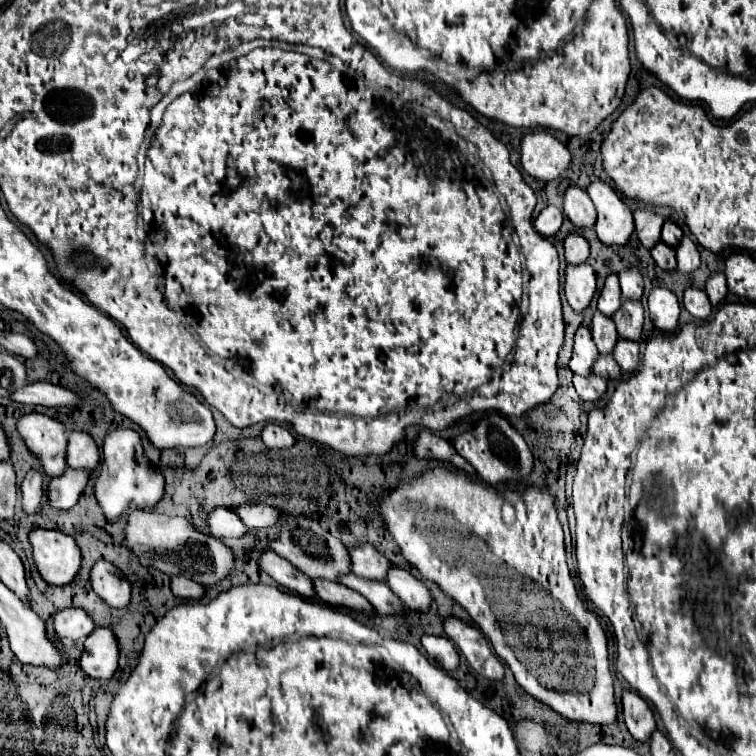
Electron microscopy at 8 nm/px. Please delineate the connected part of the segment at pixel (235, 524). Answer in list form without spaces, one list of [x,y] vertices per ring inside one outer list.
[[[218,507],[212,517],[208,519],[210,523],[210,531],[216,537],[244,537],[248,527],[244,527],[242,519],[236,515],[236,511],[226,509],[226,507]]]

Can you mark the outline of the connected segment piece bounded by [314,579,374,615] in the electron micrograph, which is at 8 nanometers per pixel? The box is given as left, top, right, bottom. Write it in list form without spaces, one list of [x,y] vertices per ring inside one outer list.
[[[316,579],[314,587],[316,587],[316,595],[326,605],[346,607],[346,609],[352,609],[352,611],[358,611],[358,613],[374,615],[374,607],[358,591],[352,591],[350,587],[344,587],[342,583]]]

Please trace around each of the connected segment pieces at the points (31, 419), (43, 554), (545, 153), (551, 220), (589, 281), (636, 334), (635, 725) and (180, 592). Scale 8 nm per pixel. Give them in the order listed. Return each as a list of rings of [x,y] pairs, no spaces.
[[[30,413],[18,421],[18,431],[28,449],[38,455],[44,473],[48,477],[62,475],[68,467],[64,463],[64,449],[68,447],[66,425],[42,413]]]
[[[34,529],[34,531],[30,531],[30,543],[34,547],[36,567],[38,567],[40,575],[44,577],[44,581],[48,581],[50,585],[70,583],[76,577],[76,573],[80,571],[82,551],[72,535],[66,535],[56,529]]]
[[[530,131],[522,139],[522,167],[540,181],[556,181],[570,167],[570,151],[548,131]]]
[[[548,205],[546,209],[540,211],[540,215],[536,217],[534,225],[536,225],[536,229],[538,229],[544,237],[548,237],[548,235],[554,235],[554,233],[562,227],[562,219],[564,219],[562,211],[560,211],[558,207]]]
[[[588,263],[566,267],[564,295],[574,311],[582,313],[590,305],[594,291],[596,291],[596,275]]]
[[[624,301],[622,307],[612,315],[612,321],[616,323],[618,335],[622,339],[640,341],[642,323],[644,323],[644,309],[640,301]]]
[[[624,691],[622,711],[626,727],[632,733],[632,737],[636,741],[648,741],[652,737],[652,731],[656,731],[656,717],[650,705],[634,691]]]
[[[172,575],[170,587],[178,599],[202,599],[206,593],[206,589],[200,583],[196,583],[184,575]]]

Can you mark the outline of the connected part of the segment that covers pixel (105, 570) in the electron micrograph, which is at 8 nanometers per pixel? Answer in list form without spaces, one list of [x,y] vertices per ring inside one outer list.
[[[98,561],[92,567],[92,589],[110,605],[126,607],[132,599],[132,583],[128,577],[120,577],[120,569],[110,561]]]

